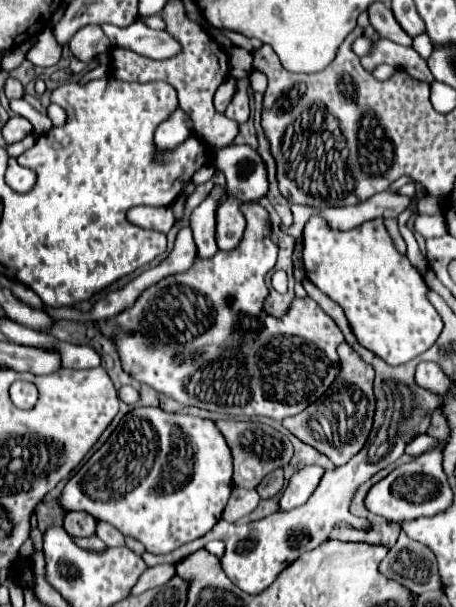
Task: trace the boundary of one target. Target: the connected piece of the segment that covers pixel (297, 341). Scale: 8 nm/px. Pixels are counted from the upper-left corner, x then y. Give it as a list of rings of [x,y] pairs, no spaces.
[[[246,204],[242,212],[247,224],[238,248],[196,260],[186,272],[166,276],[154,286],[148,286],[134,306],[100,322],[98,330],[114,340],[124,372],[180,404],[226,416],[256,414],[284,420],[300,414],[318,400],[336,378],[340,366],[336,348],[342,344],[342,332],[312,298],[294,300],[284,318],[274,318],[264,312],[264,300],[268,296],[264,278],[276,264],[278,244],[272,240],[270,216],[260,204]]]

